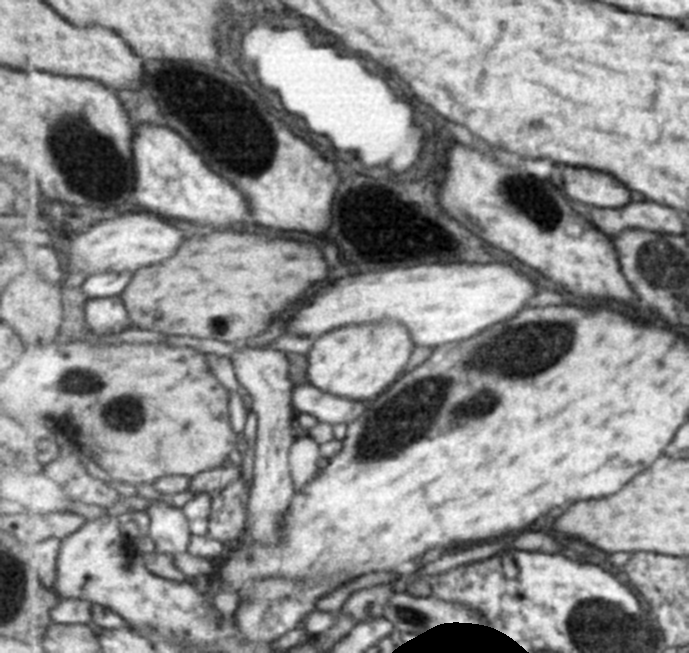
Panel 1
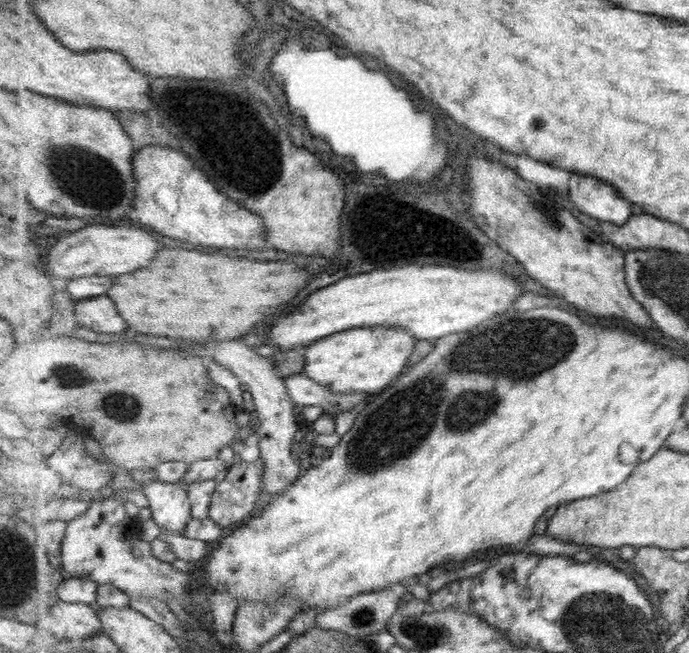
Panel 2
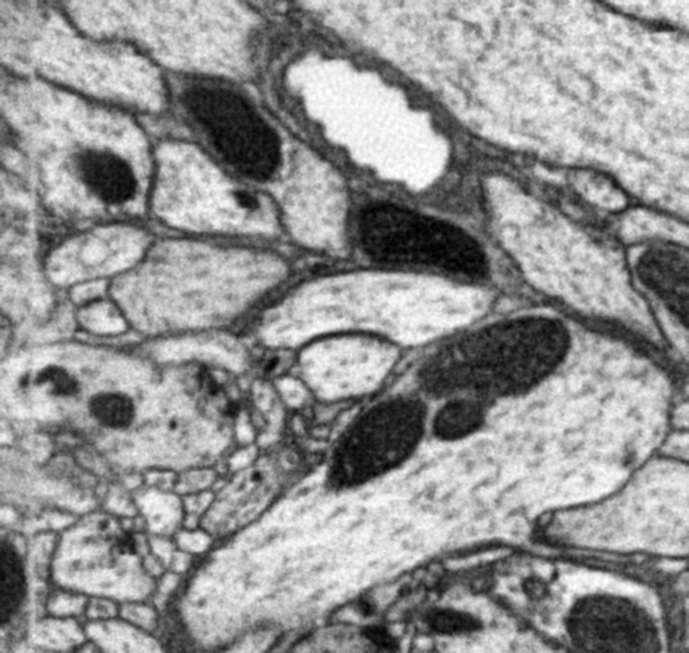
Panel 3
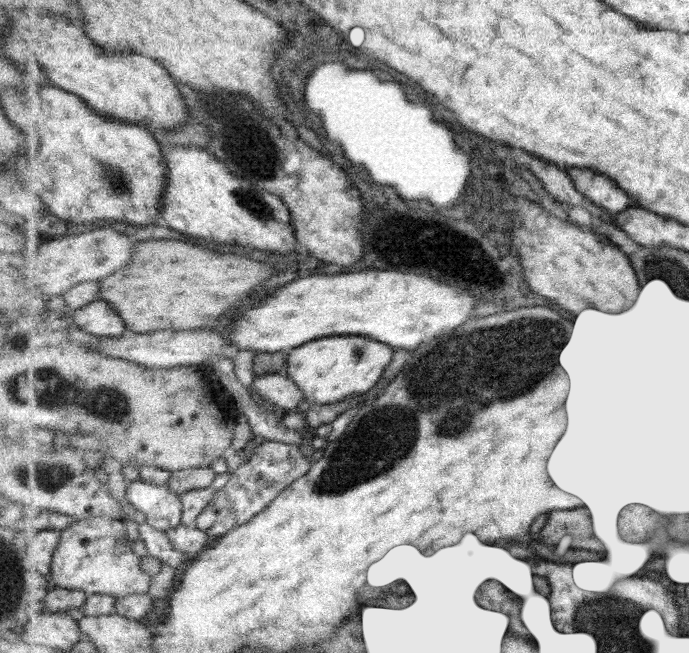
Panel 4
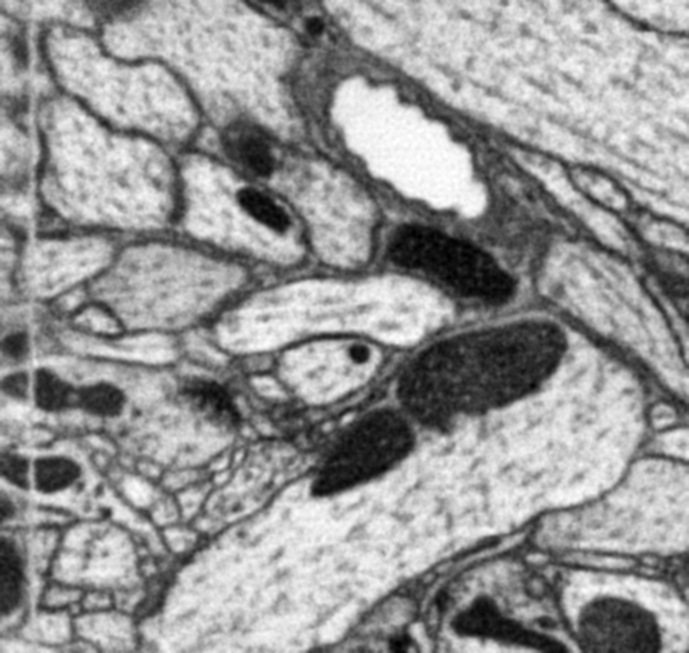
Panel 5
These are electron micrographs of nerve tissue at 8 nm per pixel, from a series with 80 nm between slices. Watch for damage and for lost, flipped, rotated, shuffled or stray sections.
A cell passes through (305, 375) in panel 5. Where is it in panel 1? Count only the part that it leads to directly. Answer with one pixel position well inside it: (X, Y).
(360, 362)

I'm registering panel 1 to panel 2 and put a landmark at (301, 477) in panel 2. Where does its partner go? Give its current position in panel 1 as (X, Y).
(299, 484)

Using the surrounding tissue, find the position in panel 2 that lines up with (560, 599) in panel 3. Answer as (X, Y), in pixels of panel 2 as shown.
(556, 600)

